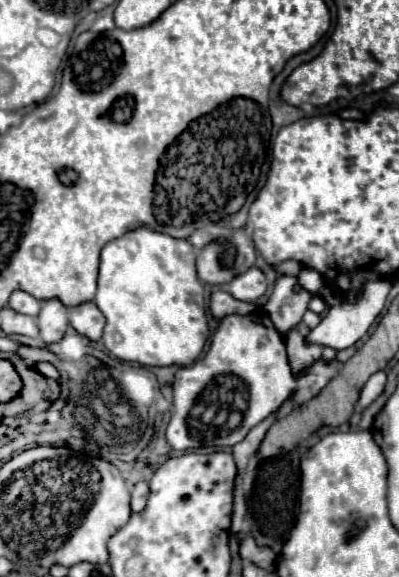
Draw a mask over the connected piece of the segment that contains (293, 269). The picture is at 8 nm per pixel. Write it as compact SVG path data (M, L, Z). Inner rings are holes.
M286 261L286 263L280 263L276 265L276 273L278 275L290 275L297 277L302 269L302 265L294 263L294 261Z

